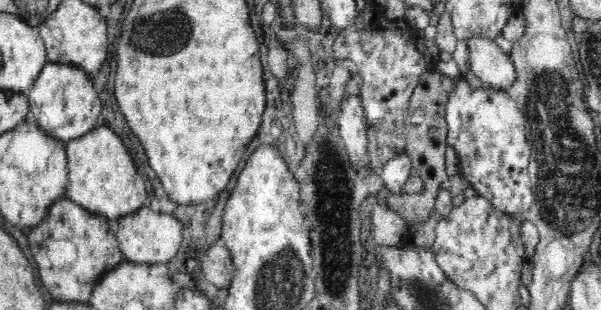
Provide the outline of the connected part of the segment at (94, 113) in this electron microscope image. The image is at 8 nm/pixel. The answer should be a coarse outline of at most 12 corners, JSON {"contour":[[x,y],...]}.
{"contour":[[48,61],[29,119],[65,142],[104,120],[92,76]]}

